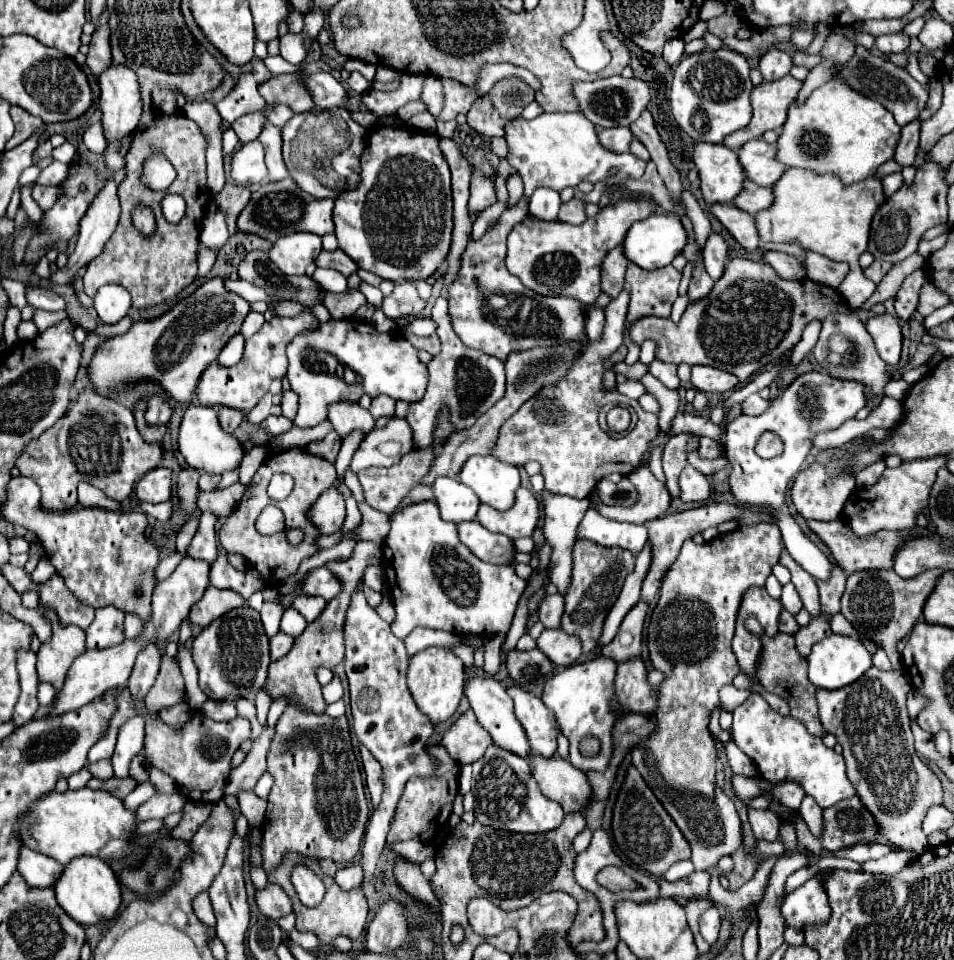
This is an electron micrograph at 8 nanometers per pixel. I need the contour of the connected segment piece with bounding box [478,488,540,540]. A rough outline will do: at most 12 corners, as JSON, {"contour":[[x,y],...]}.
{"contour":[[518,488],[516,504],[500,512],[486,504],[478,522],[512,540],[532,536],[540,502]]}

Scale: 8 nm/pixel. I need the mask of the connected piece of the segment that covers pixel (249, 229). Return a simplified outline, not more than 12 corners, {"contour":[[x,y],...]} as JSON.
{"contour":[[292,180],[264,182],[238,232],[270,244],[290,232],[334,234],[332,198]]}

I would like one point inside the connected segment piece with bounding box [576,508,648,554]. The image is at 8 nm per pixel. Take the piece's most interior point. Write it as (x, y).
(594, 527)

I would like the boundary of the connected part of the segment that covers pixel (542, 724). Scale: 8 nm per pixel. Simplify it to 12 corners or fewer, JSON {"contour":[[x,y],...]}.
{"contour":[[510,686],[516,718],[532,750],[556,754],[560,734],[554,712],[540,698]]}

